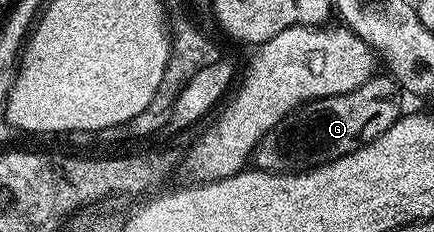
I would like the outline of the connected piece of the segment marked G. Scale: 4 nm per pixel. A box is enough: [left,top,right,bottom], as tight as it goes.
[254,74,401,171]

